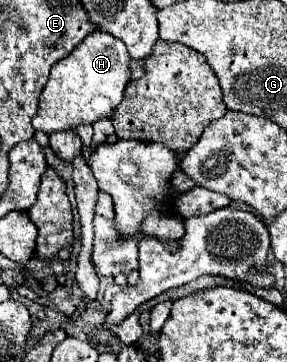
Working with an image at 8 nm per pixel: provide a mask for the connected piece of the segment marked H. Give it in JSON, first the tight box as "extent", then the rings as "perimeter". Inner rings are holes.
{"extent":[32,30,128,132],"perimeter":[[[96,30],[80,42],[66,58],[52,66],[50,78],[40,94],[40,110],[32,118],[34,130],[58,132],[80,124],[94,124],[98,118],[108,118],[124,98],[128,86],[128,50],[122,40]]]}

